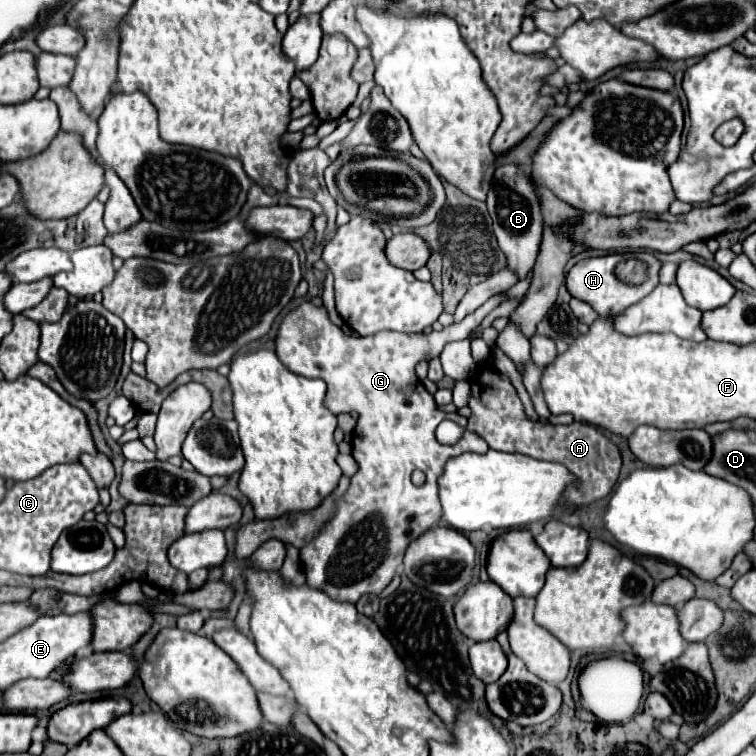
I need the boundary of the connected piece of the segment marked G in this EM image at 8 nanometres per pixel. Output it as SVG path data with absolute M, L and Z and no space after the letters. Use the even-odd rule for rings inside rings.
M501 296L489 298L483 306L479 306L475 312L467 314L461 322L443 328L441 332L419 332L419 334L403 334L393 330L383 330L371 336L355 338L345 336L339 326L335 326L325 308L315 308L311 302L301 304L297 310L293 310L281 324L277 334L277 356L279 360L295 374L305 378L321 378L327 384L325 394L325 408L333 414L341 412L357 412L357 428L353 432L353 458L359 464L357 474L351 478L351 486L345 492L345 496L337 502L337 516L319 532L317 538L313 538L305 548L299 550L301 568L307 576L307 584L315 590L325 592L329 598L339 602L351 602L355 604L363 594L381 594L387 584L391 582L397 566L403 560L403 552L407 546L421 536L427 528L441 522L443 510L439 504L439 486L437 478L443 474L443 468L449 458L455 458L465 452L481 452L485 454L489 450L487 442L477 432L465 432L453 446L439 444L435 438L435 428L443 420L453 420L461 426L467 426L467 418L453 414L443 414L437 406L433 396L425 390L425 386L415 376L415 366L421 360L433 360L439 358L445 344L455 340L465 340L469 332L493 310L497 308ZM421 470L425 472L427 480L423 486L413 486L411 472Z

